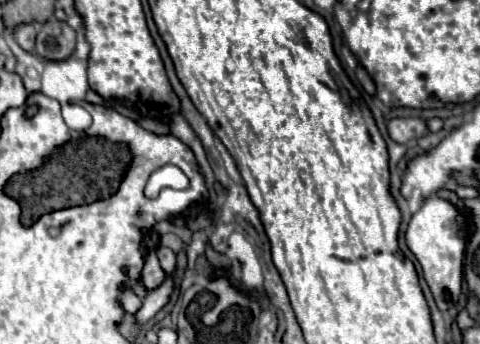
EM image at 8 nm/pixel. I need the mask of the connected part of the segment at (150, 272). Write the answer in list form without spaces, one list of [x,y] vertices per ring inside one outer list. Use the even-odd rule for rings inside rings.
[[[151,250],[151,252],[147,254],[147,260],[145,260],[145,268],[143,268],[143,278],[141,278],[141,282],[143,282],[143,286],[145,286],[147,290],[153,290],[153,288],[157,288],[157,286],[163,282],[163,278],[165,278],[165,272],[163,272],[163,268],[159,266],[157,254]]]

